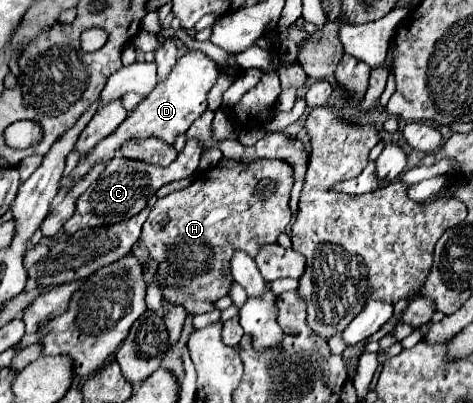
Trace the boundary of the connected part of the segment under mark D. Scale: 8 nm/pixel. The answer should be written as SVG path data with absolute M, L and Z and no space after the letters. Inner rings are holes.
M188 51L186 55L182 55L178 59L178 63L174 65L174 69L170 71L168 79L158 85L150 97L146 97L140 105L134 107L134 111L130 113L130 117L112 133L108 135L100 145L96 145L88 155L86 159L80 161L80 153L75 149L71 151L66 158L66 165L63 172L63 177L70 174L70 177L62 179L60 181L60 187L70 187L72 181L76 181L78 177L86 175L94 163L100 163L100 161L110 161L116 153L116 149L120 149L120 145L128 139L134 139L134 137L148 137L148 135L156 135L160 139L164 139L166 143L174 143L174 137L178 133L186 133L188 127L206 111L208 103L206 103L206 97L210 93L210 87L216 83L220 75L220 67L216 61L212 61L206 53L202 51ZM76 167L76 169L74 169ZM74 169L74 171L72 171Z

